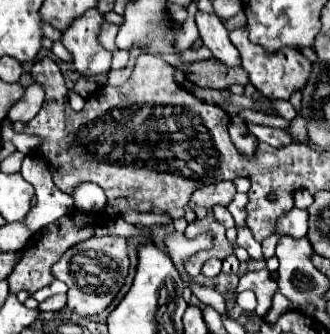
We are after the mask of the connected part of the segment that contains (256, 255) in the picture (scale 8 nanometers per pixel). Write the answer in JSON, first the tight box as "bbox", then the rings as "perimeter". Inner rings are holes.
{"bbox":[236,226,264,260],"perimeter":[[[236,226],[236,244],[246,248],[250,258],[254,258],[254,260],[262,260],[264,258],[262,250],[260,250],[260,244],[254,240],[254,236],[252,236],[248,226]]]}

